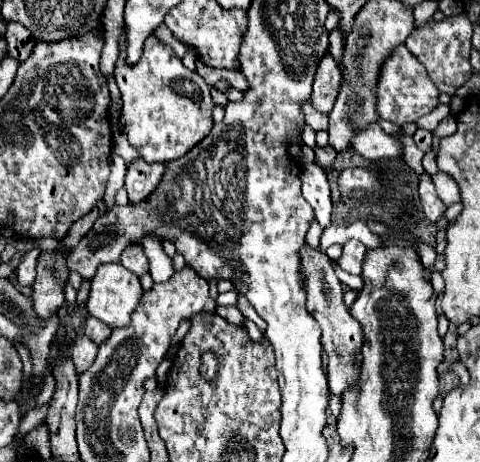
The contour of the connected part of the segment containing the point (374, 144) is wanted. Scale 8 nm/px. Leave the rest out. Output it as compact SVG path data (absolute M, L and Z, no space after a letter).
M370 125L352 139L352 147L366 159L390 159L402 155L402 143L382 131L380 125Z

